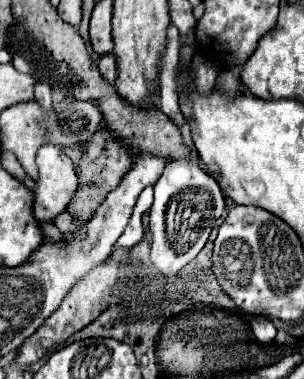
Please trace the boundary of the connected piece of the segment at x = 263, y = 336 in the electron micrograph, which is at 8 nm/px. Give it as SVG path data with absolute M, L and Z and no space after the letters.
M254 318L252 332L260 344L272 344L276 338L276 326L268 318Z

